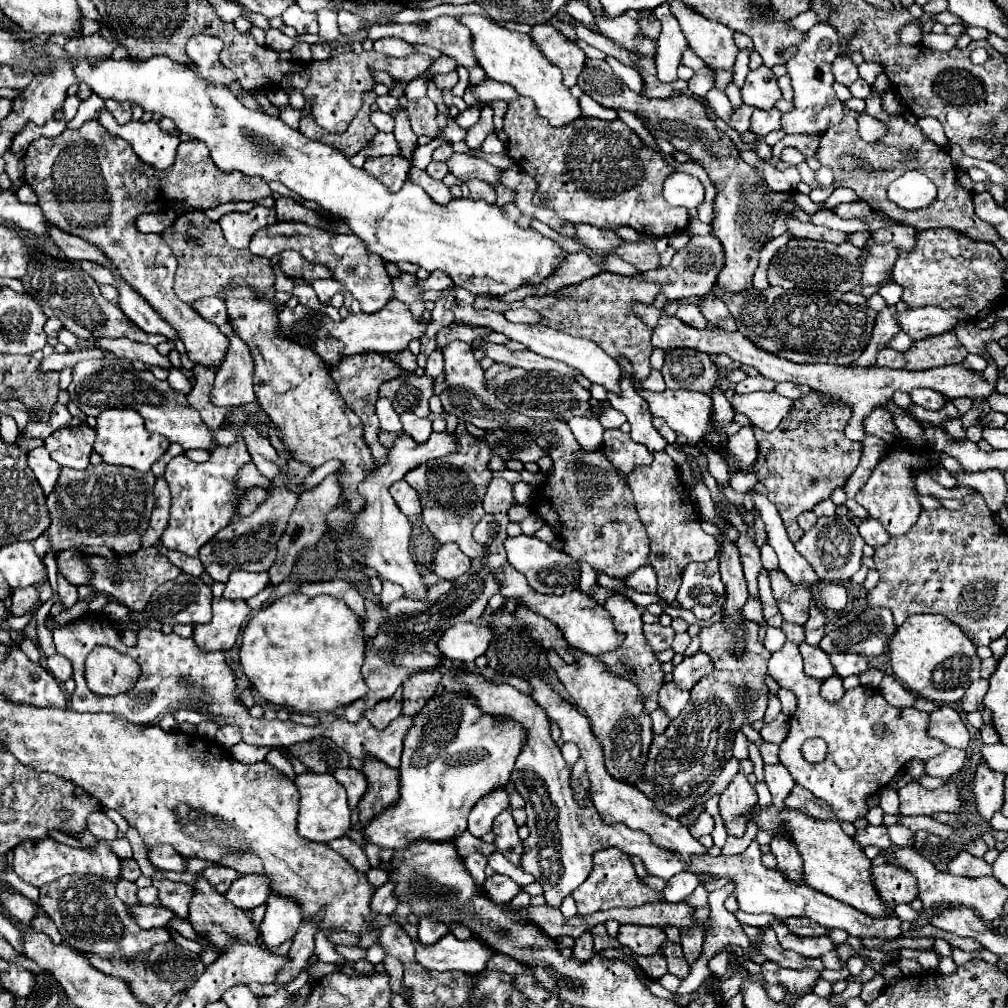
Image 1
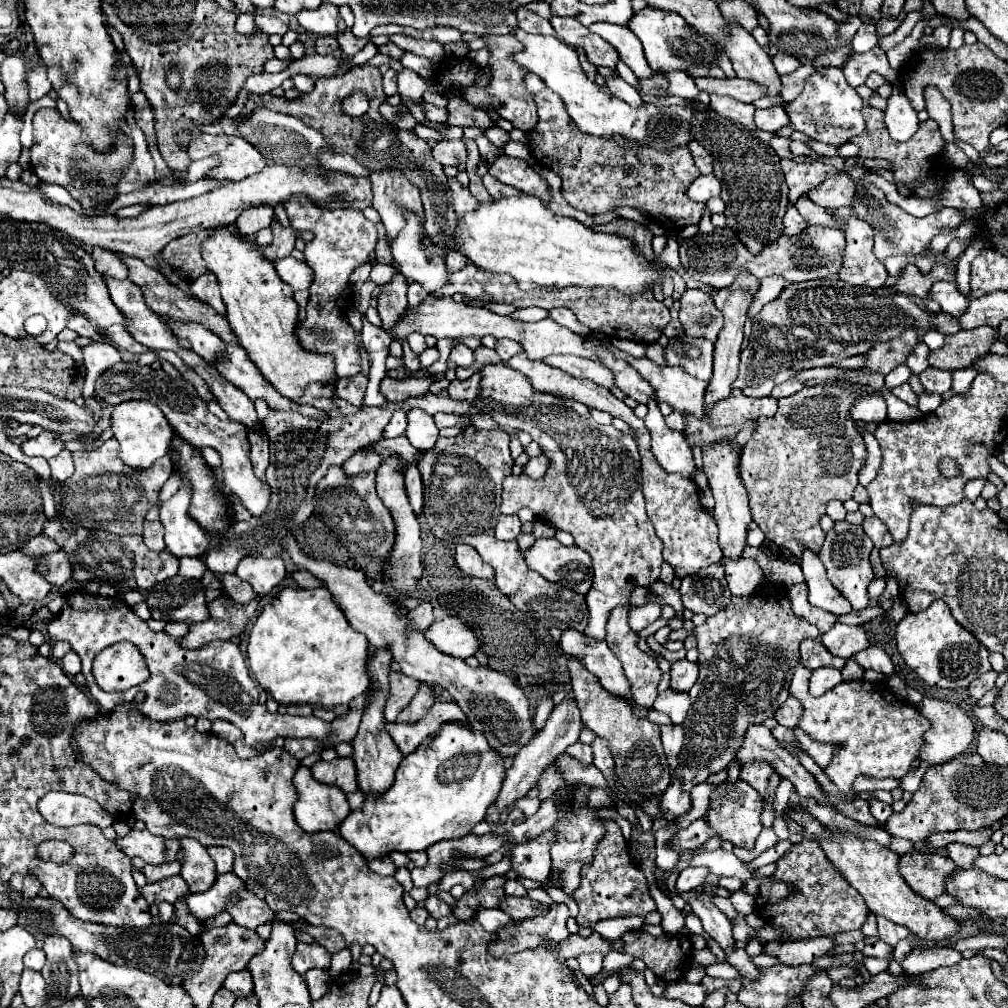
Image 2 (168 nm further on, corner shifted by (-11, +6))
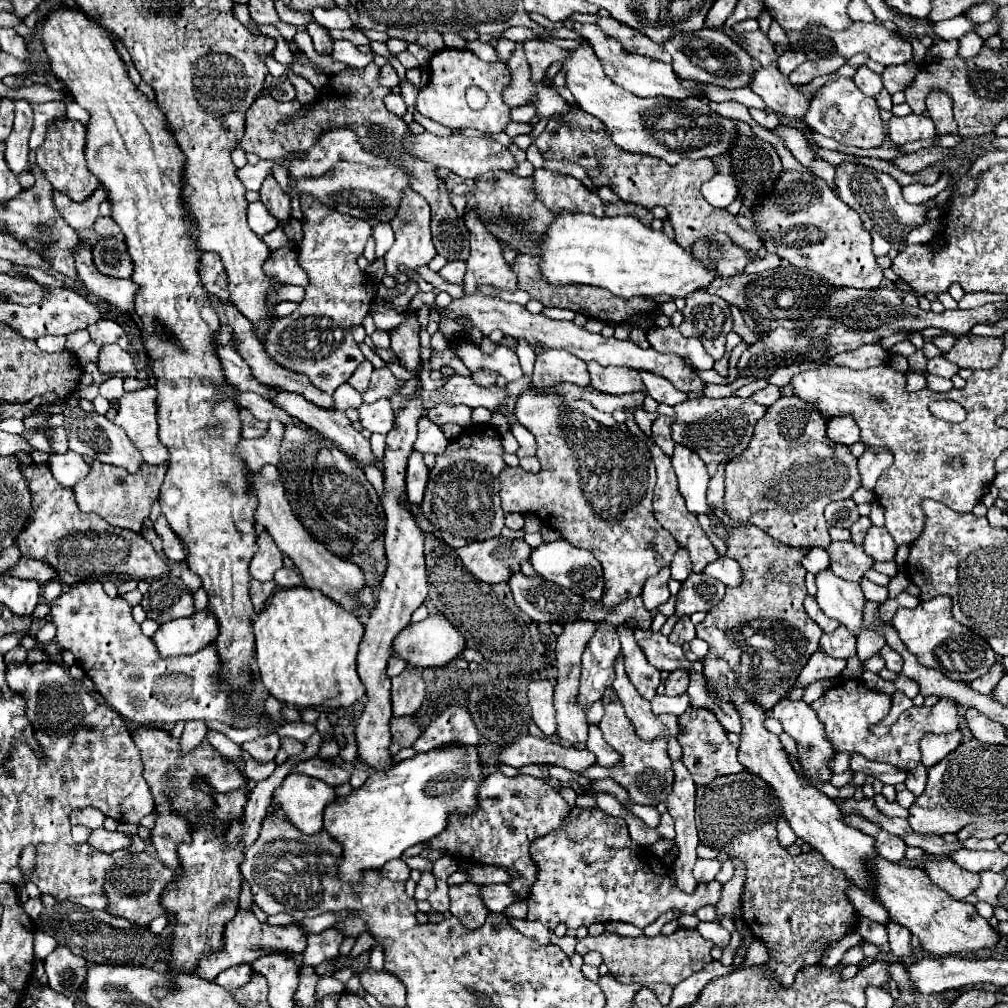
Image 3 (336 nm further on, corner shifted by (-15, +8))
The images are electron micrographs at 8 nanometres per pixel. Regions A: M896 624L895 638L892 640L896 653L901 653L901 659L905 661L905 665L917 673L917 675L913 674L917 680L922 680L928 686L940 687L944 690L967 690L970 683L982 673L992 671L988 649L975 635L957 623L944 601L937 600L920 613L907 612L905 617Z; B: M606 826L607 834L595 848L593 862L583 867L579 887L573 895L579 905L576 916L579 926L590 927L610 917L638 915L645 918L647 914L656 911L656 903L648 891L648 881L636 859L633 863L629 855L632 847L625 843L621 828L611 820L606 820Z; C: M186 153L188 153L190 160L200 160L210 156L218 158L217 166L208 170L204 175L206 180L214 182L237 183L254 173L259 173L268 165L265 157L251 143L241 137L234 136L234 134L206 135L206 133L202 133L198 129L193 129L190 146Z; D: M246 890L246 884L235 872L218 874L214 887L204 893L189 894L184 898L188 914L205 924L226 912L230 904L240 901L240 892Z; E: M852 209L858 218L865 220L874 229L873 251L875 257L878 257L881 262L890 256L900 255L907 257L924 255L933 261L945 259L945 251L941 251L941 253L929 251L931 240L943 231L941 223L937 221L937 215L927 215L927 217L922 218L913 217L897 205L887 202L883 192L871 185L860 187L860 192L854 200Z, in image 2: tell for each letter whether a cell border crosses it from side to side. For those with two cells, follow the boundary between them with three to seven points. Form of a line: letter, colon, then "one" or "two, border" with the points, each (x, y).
A: one
B: one
C: one
D: one
E: one

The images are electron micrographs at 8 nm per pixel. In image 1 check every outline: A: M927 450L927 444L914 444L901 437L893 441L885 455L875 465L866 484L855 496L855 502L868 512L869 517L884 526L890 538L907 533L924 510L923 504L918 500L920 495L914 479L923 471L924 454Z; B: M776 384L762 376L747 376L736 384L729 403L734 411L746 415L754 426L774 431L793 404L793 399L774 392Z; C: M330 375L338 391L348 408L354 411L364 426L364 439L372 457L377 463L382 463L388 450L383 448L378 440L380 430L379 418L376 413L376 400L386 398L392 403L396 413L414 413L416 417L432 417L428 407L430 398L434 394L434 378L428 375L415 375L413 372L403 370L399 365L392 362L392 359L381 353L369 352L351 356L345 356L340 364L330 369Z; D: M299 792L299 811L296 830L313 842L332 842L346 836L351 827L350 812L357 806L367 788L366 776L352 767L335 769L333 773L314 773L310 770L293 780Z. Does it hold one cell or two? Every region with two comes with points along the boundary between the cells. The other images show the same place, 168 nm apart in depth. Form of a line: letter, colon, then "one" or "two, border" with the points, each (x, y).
A: one
B: two, border (773, 391), (759, 390), (747, 393), (734, 393)
C: two, border (407, 373), (385, 381), (377, 389), (378, 398)
D: two, border (331, 773), (333, 778), (343, 788), (347, 798), (347, 805), (351, 809)

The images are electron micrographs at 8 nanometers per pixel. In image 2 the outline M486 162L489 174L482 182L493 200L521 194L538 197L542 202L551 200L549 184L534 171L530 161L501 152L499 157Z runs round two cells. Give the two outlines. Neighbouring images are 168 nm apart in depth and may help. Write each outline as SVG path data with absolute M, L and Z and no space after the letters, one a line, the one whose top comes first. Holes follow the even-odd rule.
M501 152L499 157L486 162L488 173L500 183L511 185L524 195L538 197L542 202L551 200L549 184L534 171L530 161Z
M491 174L485 175L482 179L484 187L486 187L493 200L502 199L503 197L518 197L522 194L515 187L500 183Z

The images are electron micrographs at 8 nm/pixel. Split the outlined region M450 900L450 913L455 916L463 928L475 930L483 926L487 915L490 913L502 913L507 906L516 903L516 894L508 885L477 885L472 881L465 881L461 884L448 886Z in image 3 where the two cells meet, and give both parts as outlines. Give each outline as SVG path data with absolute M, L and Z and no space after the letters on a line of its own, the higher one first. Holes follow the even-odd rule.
M472 881L448 886L450 913L455 916L463 928L475 930L483 926L489 910L482 905L479 886Z
M478 885L480 892L480 900L482 905L490 913L502 913L507 906L516 903L516 894L512 892L508 885Z

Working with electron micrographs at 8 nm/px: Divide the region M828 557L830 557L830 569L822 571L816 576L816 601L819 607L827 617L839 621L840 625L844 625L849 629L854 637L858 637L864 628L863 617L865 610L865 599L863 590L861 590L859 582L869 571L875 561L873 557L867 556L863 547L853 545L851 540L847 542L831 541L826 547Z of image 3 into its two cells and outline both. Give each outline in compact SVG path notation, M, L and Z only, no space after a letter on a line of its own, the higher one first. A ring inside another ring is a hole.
M851 540L847 542L831 541L826 547L830 557L830 568L839 577L848 581L861 582L861 578L869 571L875 561L867 556L863 547L853 545Z
M827 569L816 576L816 601L827 617L839 621L858 637L864 628L865 599L860 584L848 581Z

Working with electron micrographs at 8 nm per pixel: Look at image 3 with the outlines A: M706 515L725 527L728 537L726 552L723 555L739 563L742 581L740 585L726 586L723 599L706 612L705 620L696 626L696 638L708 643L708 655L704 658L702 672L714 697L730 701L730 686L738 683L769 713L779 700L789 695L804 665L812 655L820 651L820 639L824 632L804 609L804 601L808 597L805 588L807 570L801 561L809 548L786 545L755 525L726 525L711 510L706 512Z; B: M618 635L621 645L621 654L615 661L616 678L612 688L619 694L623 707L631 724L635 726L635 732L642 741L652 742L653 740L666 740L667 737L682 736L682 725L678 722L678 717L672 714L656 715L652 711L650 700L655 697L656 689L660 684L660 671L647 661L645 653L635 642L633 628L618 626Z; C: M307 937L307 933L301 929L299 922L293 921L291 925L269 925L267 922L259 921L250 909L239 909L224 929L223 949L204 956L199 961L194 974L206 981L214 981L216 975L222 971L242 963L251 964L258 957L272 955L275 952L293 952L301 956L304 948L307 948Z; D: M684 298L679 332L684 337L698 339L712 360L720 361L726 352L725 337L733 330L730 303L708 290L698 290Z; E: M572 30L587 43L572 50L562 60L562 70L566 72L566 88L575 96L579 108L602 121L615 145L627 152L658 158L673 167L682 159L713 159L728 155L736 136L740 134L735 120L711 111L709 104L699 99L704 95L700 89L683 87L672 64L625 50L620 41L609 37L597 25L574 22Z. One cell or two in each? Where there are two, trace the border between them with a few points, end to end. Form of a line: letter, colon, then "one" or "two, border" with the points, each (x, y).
A: one
B: two, border (621, 653), (623, 667), (628, 679), (634, 688), (649, 700)
C: one
D: one
E: two, border (587, 43), (601, 62), (604, 72), (616, 84), (639, 96), (698, 97)

